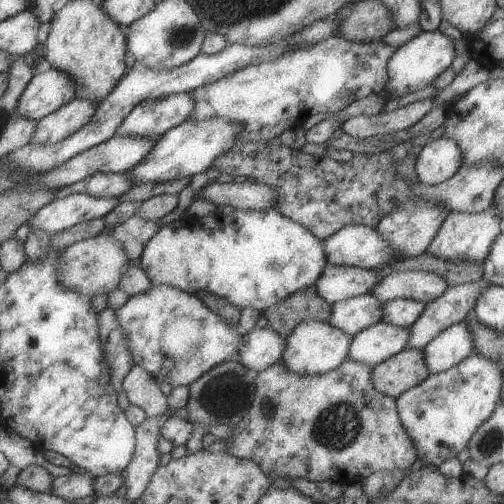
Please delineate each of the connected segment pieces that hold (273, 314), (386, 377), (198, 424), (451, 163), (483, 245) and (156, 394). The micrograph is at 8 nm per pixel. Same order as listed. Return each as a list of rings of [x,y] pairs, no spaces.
[[[312,285],[294,292],[263,313],[268,320],[268,326],[286,340],[302,321],[328,321],[331,318],[332,305],[322,300],[316,294],[315,285]]]
[[[404,348],[372,367],[372,384],[382,394],[398,398],[430,375],[422,349]]]
[[[224,361],[212,367],[190,384],[189,399],[185,409],[190,415],[190,422],[194,426],[192,438],[185,444],[187,452],[194,454],[202,450],[202,438],[212,426],[226,424],[228,426],[240,424],[242,418],[248,414],[254,400],[257,372],[246,368],[240,361]]]
[[[443,136],[426,144],[417,154],[416,174],[426,185],[437,185],[456,174],[463,165],[460,147]]]
[[[491,211],[468,214],[463,212],[449,212],[442,222],[440,230],[428,246],[427,253],[448,260],[448,262],[483,262],[490,254],[495,238],[501,233],[500,216],[494,215]]]
[[[132,366],[123,380],[123,391],[129,402],[139,406],[148,417],[160,417],[168,412],[167,397],[162,393],[159,382],[144,368]]]

